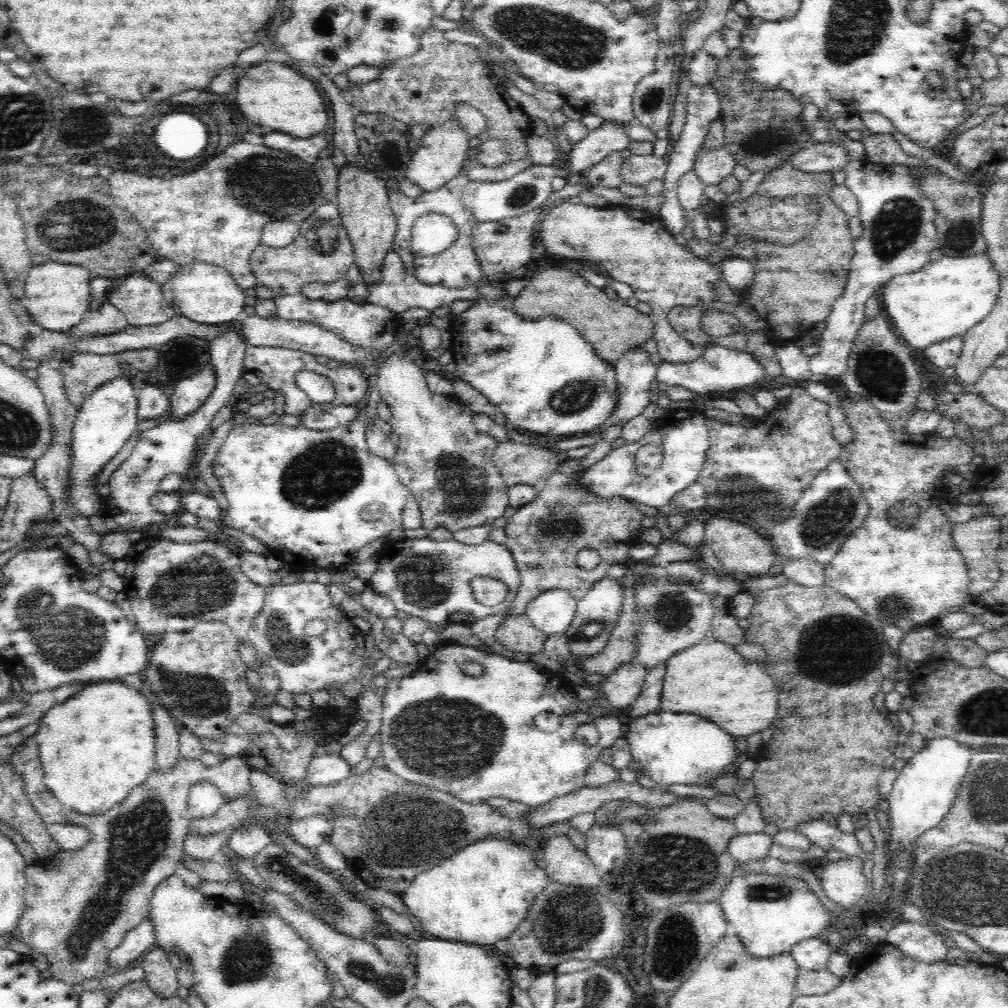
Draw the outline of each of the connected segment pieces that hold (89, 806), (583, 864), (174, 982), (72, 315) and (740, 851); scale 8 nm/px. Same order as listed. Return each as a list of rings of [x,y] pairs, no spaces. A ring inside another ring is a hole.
[[[120,681],[86,685],[62,704],[44,712],[35,734],[44,782],[66,809],[82,815],[98,815],[122,802],[154,771],[156,761],[156,721],[149,695]]]
[[[555,836],[542,841],[544,860],[552,883],[599,891],[602,878],[585,851],[578,850],[568,837]]]
[[[152,948],[142,958],[144,979],[152,992],[169,999],[175,997],[178,992],[179,980],[177,970],[168,961],[168,955],[163,950]]]
[[[49,261],[34,265],[26,278],[25,293],[20,302],[42,329],[69,332],[91,309],[90,282],[92,276],[86,268]]]
[[[750,832],[750,834],[737,834],[728,842],[728,854],[737,863],[748,860],[760,860],[768,856],[771,845],[771,836],[763,832]]]

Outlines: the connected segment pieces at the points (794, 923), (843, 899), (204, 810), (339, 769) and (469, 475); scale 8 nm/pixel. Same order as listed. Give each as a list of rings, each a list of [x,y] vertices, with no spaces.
[[[737,871],[719,897],[731,932],[742,939],[746,950],[754,957],[769,958],[791,952],[791,948],[799,942],[816,938],[824,928],[835,924],[832,911],[824,906],[820,898],[808,887],[807,881],[799,876]]]
[[[859,856],[824,861],[819,877],[822,888],[828,898],[842,909],[850,908],[866,898],[867,879],[864,875],[863,861]]]
[[[200,781],[192,787],[188,799],[188,813],[191,819],[214,816],[225,803],[219,790],[208,781]]]
[[[341,752],[316,756],[308,765],[307,777],[309,784],[324,784],[334,780],[346,779],[350,775],[351,766],[342,759]]]
[[[402,353],[390,355],[377,370],[374,387],[379,390],[381,399],[388,405],[391,412],[389,424],[400,439],[391,463],[400,483],[404,484],[418,501],[423,518],[421,527],[429,533],[434,528],[444,526],[454,533],[462,528],[495,522],[503,516],[504,510],[509,506],[509,487],[491,461],[499,440],[480,432],[474,426],[475,413],[461,400],[457,400],[454,394],[439,395],[430,391],[424,380],[425,371],[406,359]]]

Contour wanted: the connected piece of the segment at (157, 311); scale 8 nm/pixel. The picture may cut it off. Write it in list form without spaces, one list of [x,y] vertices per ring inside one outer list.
[[[140,272],[115,281],[107,298],[133,327],[162,324],[178,312],[175,307],[166,306],[160,285]]]

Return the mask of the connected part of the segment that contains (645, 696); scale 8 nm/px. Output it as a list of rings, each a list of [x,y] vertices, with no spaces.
[[[658,662],[649,669],[640,697],[630,706],[630,718],[641,718],[660,711],[666,667],[665,662]]]

